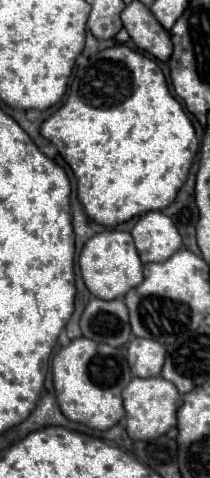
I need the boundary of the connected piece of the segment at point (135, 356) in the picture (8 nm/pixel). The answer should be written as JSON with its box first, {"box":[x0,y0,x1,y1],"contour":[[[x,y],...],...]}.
{"box":[128,337,166,377],"contour":[[[134,337],[128,345],[128,365],[136,377],[156,377],[162,371],[166,349],[152,339]]]}

